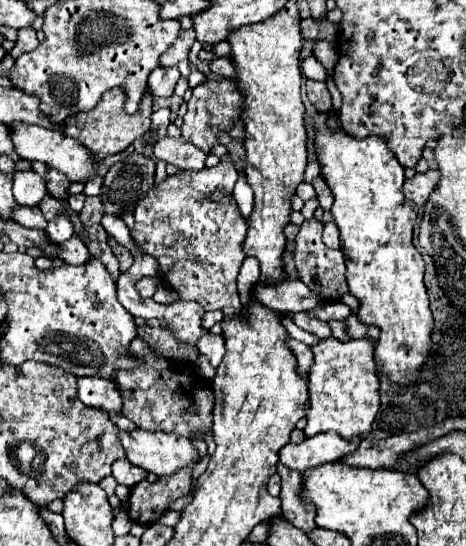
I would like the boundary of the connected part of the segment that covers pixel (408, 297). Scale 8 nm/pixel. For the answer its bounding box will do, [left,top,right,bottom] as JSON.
[316,114,434,386]

